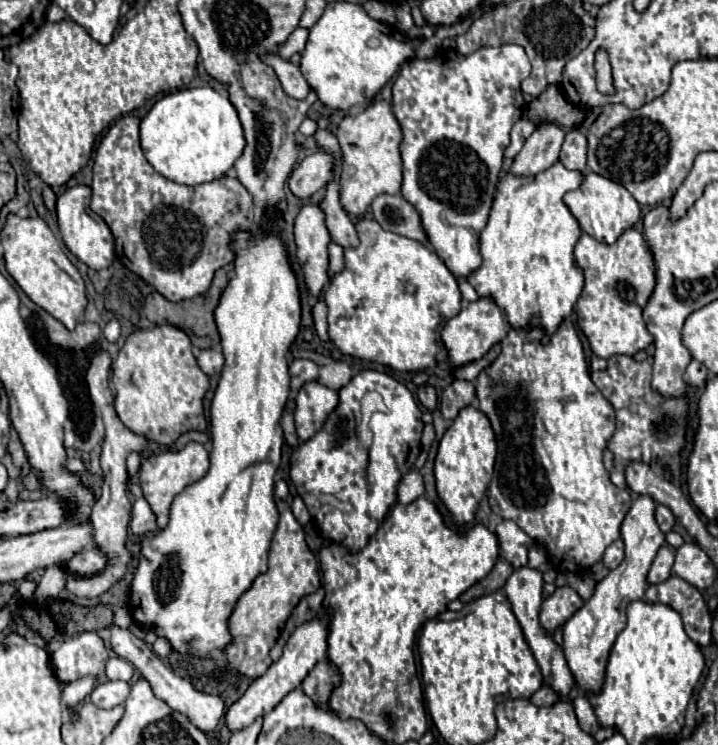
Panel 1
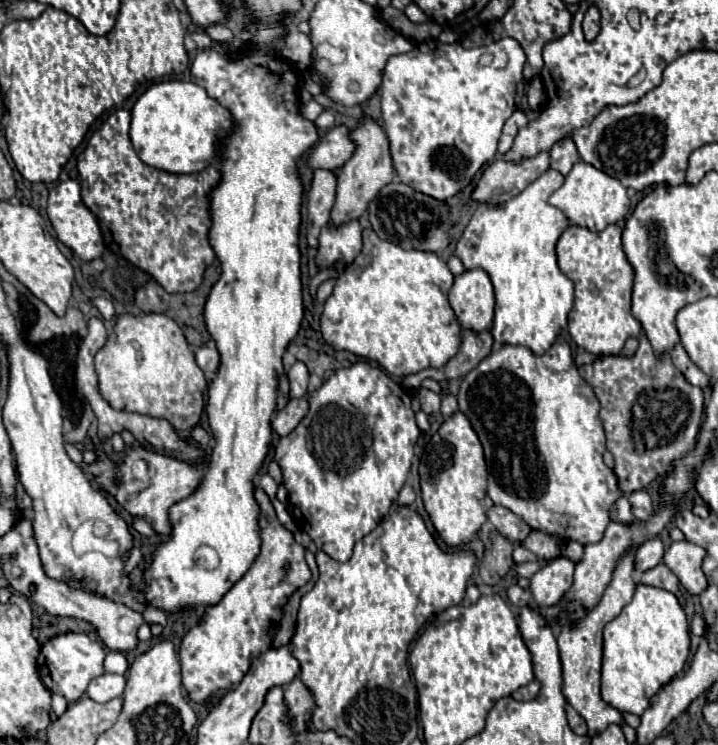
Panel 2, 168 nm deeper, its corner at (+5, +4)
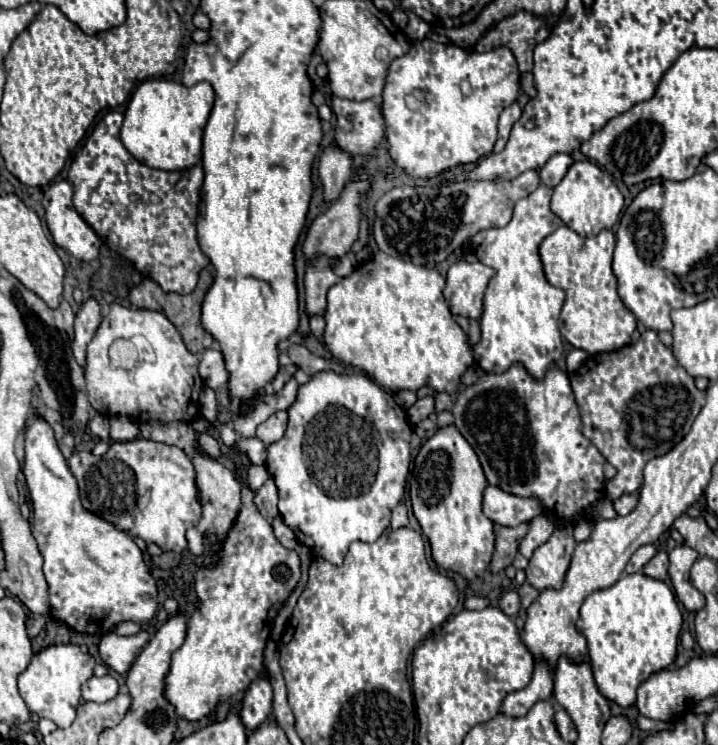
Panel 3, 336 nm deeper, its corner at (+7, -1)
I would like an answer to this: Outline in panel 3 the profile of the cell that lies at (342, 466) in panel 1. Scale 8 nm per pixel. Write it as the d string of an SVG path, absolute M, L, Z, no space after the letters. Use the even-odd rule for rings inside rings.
M319 372L303 384L295 404L289 408L285 436L267 448L267 472L279 488L279 514L295 532L297 540L335 566L343 564L351 542L375 542L390 525L391 510L405 494L411 463L411 436L407 412L395 402L393 392L387 392L365 374ZM373 424L381 436L379 450Z

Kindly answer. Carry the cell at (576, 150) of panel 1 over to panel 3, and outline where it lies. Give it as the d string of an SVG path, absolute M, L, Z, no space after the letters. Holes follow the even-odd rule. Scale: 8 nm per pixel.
M555 154L555 156L551 156L547 160L547 164L539 170L541 182L551 186L551 188L555 188L563 180L563 176L567 174L571 164L573 164L573 158L569 154Z

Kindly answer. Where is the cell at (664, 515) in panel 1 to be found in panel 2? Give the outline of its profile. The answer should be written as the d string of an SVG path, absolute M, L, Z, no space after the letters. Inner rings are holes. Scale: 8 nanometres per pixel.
M635 491L635 493L631 493L629 495L629 503L631 503L631 511L633 511L633 515L637 519L645 521L645 519L651 517L651 513L653 513L653 501L651 501L651 497L649 497L647 491Z

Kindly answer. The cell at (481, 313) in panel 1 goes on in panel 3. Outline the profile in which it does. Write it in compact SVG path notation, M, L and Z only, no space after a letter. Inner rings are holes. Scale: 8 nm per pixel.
M455 262L447 272L447 286L443 290L449 310L457 316L479 320L483 314L483 296L493 274L481 262Z

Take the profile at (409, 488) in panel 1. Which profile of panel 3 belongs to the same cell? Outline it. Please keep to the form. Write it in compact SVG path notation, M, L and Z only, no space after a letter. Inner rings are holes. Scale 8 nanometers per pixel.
M399 502L391 512L391 528L401 528L401 526L409 526L405 502Z

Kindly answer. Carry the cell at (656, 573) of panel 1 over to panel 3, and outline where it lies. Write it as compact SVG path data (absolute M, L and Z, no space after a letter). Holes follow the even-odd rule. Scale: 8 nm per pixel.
M647 544L647 546L641 546L633 556L631 556L631 560L629 560L629 564L627 564L627 568L625 568L625 572L627 574L635 574L635 572L641 572L643 570L643 566L653 558L657 554L657 548L653 546L653 544Z

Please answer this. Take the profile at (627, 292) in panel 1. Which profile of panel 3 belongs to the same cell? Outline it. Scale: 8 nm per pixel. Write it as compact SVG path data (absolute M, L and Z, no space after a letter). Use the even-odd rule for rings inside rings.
M559 226L539 246L545 276L547 276L549 284L555 288L561 288L567 294L565 306L561 312L561 334L573 348L585 350L587 354L613 352L613 350L627 346L631 340L631 334L637 328L635 316L625 308L625 304L621 302L621 298L617 294L617 278L611 268L613 250L615 250L615 236L611 230L603 230L595 238L581 238L577 232L573 232L567 226Z

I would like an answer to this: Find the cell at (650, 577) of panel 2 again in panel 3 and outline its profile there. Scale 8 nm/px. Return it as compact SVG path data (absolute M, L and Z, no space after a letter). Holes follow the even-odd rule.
M657 552L657 556L647 564L647 568L643 568L643 574L655 580L667 580L667 554L665 552Z

